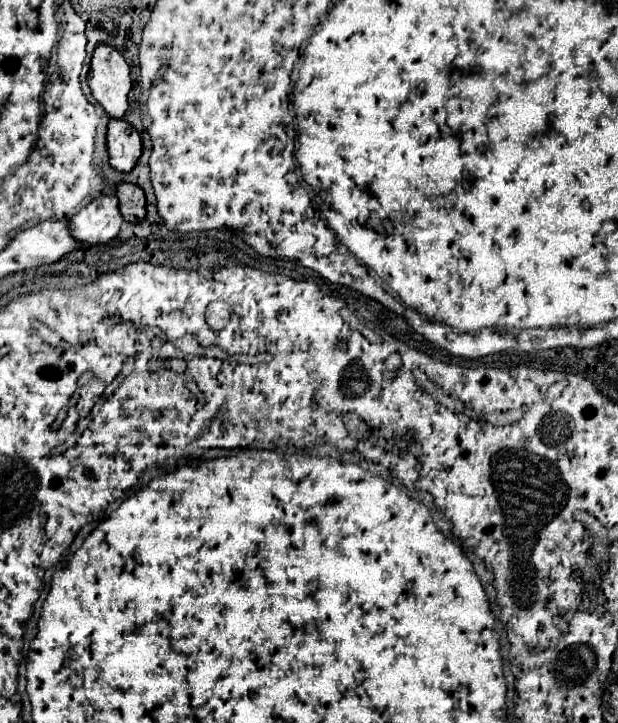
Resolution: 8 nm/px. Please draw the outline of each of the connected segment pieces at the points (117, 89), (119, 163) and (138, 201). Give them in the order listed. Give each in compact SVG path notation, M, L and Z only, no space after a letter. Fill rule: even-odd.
M101 44L95 48L87 82L107 114L111 118L123 118L129 108L127 94L131 90L131 76L129 64L115 46Z
M111 120L107 132L107 148L111 166L121 172L129 172L141 156L139 132L125 120Z
M119 182L117 198L119 198L119 208L125 220L141 222L145 218L145 194L137 184Z

